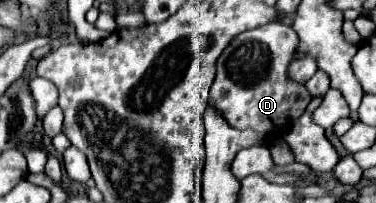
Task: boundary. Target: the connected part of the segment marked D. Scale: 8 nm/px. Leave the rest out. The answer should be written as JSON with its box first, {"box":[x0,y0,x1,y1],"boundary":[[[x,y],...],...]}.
{"box":[209,22,313,138],"boundary":[[[273,22],[239,34],[217,60],[217,76],[209,92],[211,108],[219,108],[227,124],[237,130],[257,130],[277,138],[283,136],[273,132],[287,130],[287,126],[299,120],[313,98],[305,84],[289,78],[289,64],[295,58],[297,46],[299,38],[285,22]]]}

